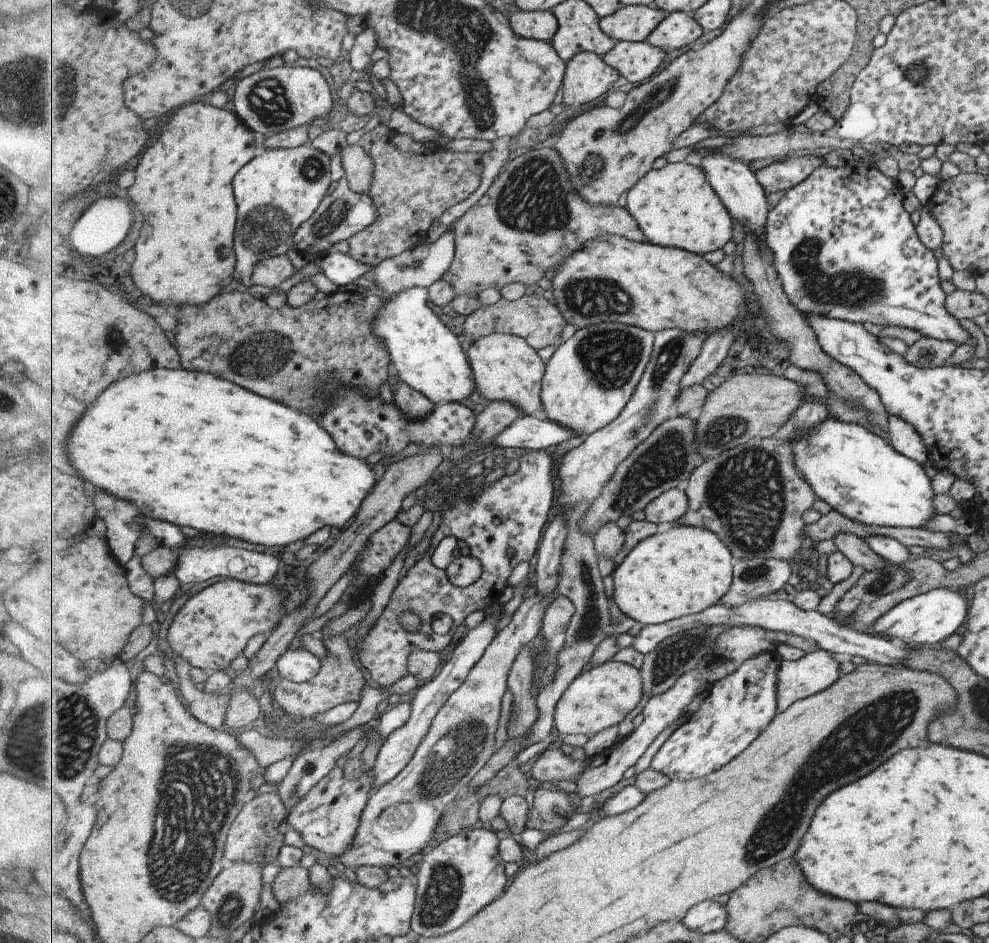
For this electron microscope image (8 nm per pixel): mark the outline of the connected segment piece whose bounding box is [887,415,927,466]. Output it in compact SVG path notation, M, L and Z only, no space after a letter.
M887 416L887 441L894 451L919 463L927 464L925 444L915 428L896 416Z

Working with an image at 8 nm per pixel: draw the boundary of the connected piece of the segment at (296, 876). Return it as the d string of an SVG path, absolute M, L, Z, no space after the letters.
M303 866L282 867L280 873L271 883L272 893L280 904L287 904L293 898L307 894L311 888L309 870Z

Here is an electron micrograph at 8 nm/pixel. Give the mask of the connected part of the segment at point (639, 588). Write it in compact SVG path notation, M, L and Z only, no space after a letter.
M679 525L667 533L650 536L632 548L611 575L614 602L620 612L644 625L658 625L699 614L721 603L733 586L733 556L720 535L704 528Z

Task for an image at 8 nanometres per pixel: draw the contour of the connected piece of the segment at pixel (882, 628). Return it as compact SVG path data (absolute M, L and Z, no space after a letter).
M940 587L892 606L885 614L880 615L867 630L870 637L895 639L906 645L935 646L963 627L967 613L967 600L962 593L957 594L957 591L951 588Z

